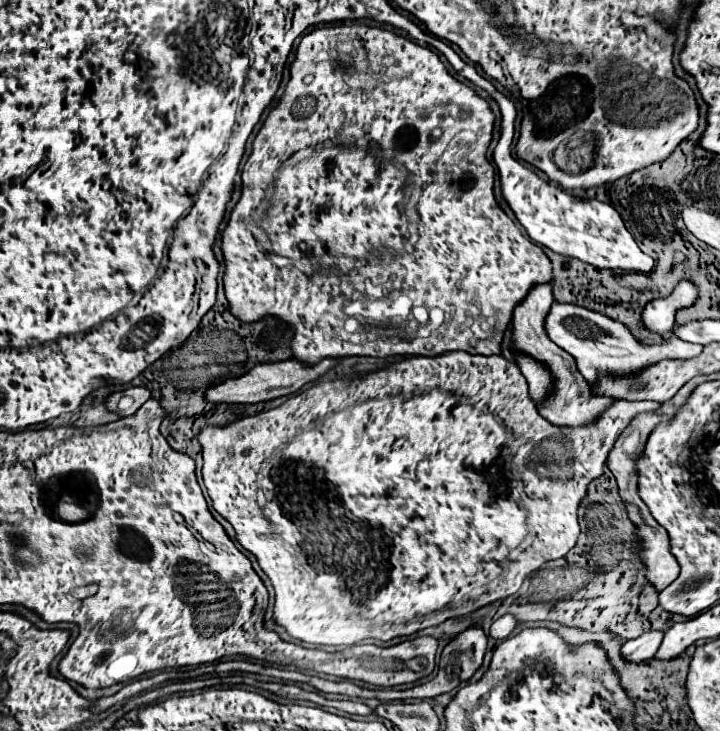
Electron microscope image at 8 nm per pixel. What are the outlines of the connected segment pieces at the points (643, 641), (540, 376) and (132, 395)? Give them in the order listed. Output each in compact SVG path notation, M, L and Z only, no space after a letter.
M662 631L642 633L640 637L626 641L626 643L620 647L620 655L622 655L626 661L630 661L630 663L644 663L644 661L648 661L648 659L654 657L656 645L660 645L660 637L662 637L662 635L664 635Z
M514 355L514 359L520 365L524 377L528 379L530 397L536 403L540 403L552 391L552 377L548 377L548 369L544 369L544 365L540 365L538 361L532 361L530 357Z
M130 387L126 391L120 393L112 393L108 397L108 409L114 413L120 413L122 417L134 415L148 399L150 399L150 391L146 387Z

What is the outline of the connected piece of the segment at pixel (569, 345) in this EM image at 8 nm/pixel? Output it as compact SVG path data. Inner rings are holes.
M574 303L552 305L552 313L548 313L548 335L560 349L576 359L578 371L590 385L596 383L600 371L636 373L636 369L644 369L662 359L692 359L702 353L702 345L692 345L678 337L668 337L658 345L646 345L638 341L626 325Z

